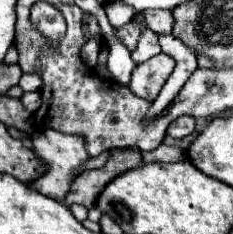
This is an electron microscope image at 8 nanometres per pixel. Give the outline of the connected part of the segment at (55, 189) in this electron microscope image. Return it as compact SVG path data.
M43 129L33 137L33 151L49 165L49 171L31 187L51 199L63 199L73 183L73 169L89 159L83 137L65 135L53 129Z

